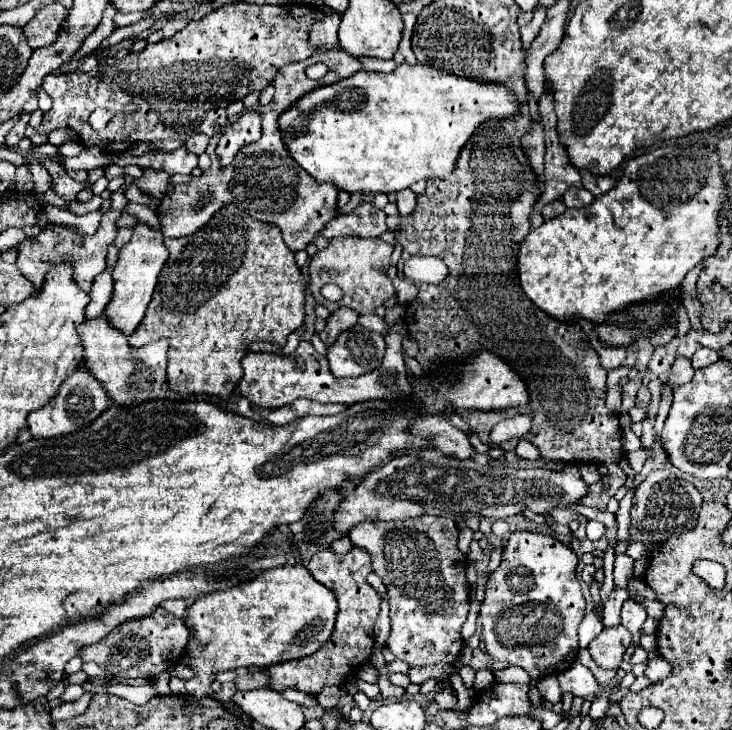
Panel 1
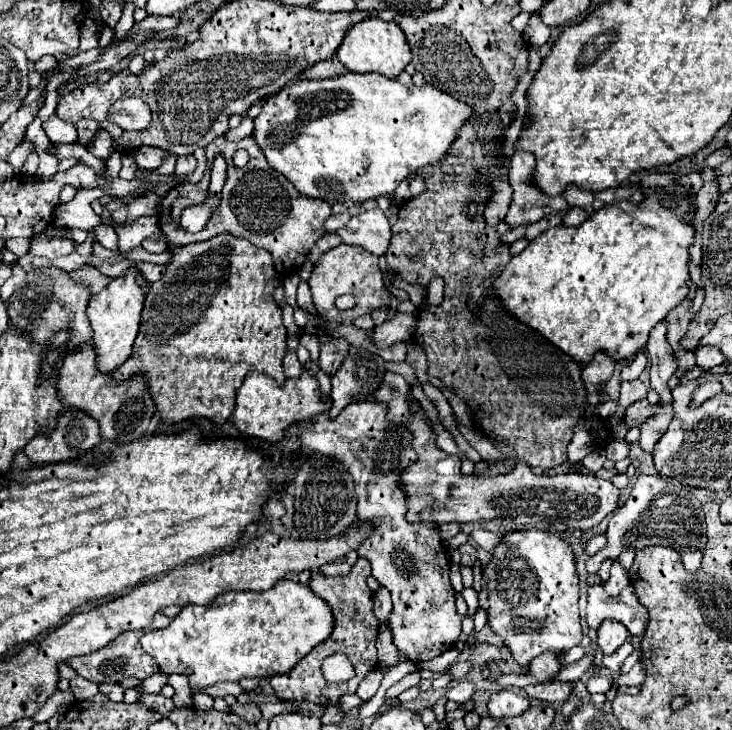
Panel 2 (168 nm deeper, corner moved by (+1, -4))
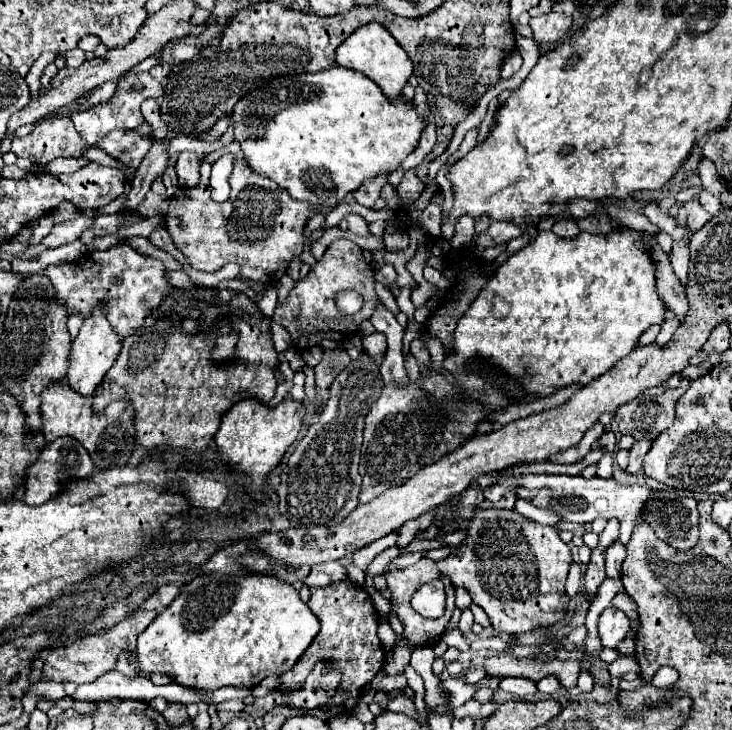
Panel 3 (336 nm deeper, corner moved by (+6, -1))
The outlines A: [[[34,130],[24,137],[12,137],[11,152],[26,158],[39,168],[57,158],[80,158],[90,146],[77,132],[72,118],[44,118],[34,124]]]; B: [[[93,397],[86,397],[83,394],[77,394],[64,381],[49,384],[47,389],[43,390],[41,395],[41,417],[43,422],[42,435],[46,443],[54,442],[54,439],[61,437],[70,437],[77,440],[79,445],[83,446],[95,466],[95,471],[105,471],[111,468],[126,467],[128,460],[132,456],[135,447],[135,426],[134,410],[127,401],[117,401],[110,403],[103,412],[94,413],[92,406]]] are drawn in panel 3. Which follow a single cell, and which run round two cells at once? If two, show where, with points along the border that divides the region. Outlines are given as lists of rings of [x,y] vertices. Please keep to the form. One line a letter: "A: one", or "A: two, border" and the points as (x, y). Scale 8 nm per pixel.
A: one
B: one

